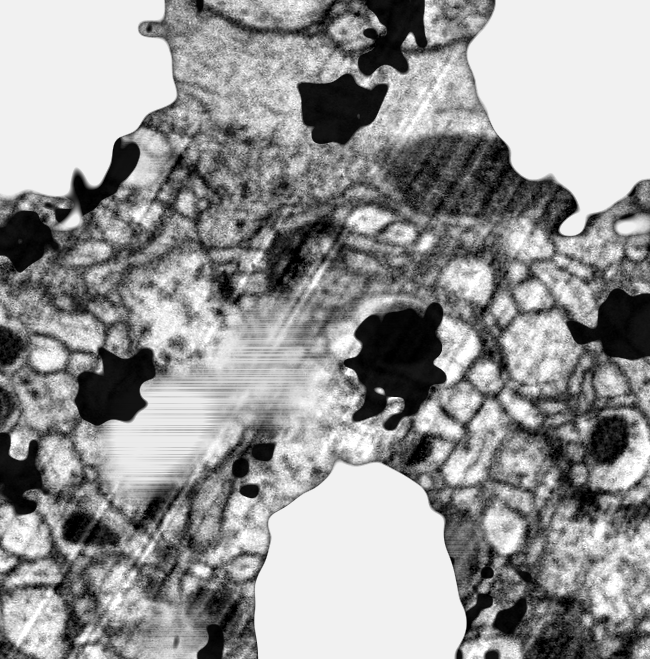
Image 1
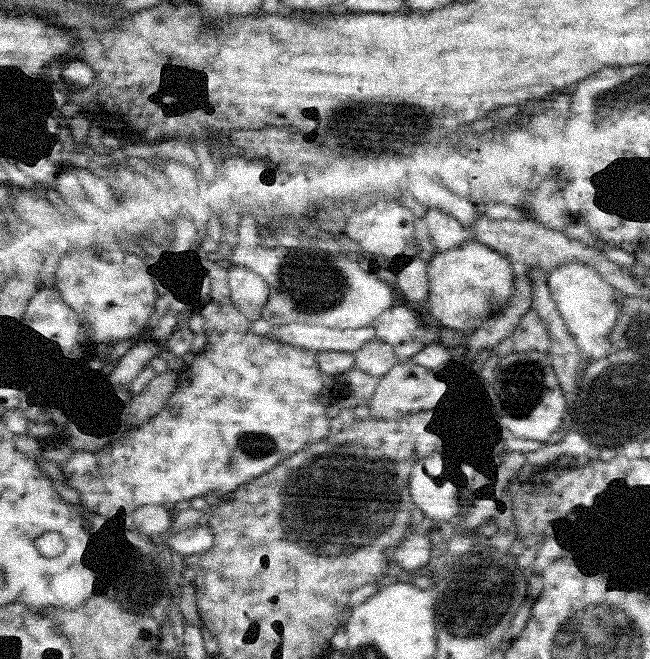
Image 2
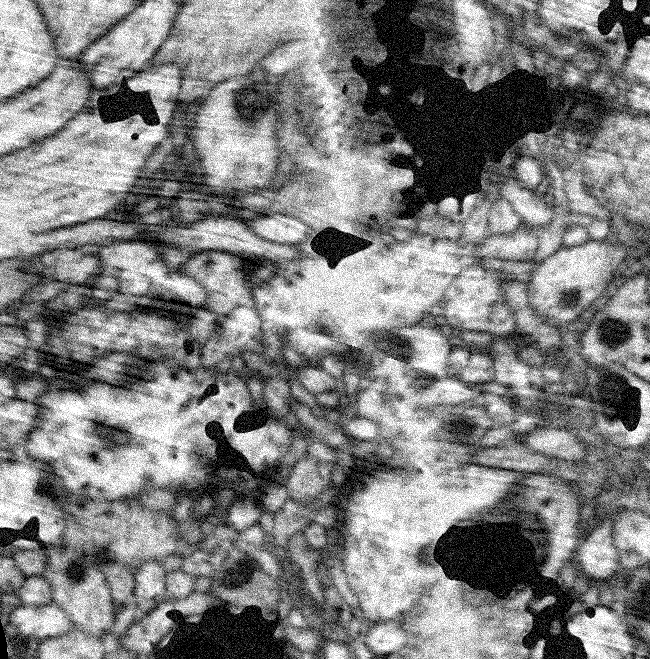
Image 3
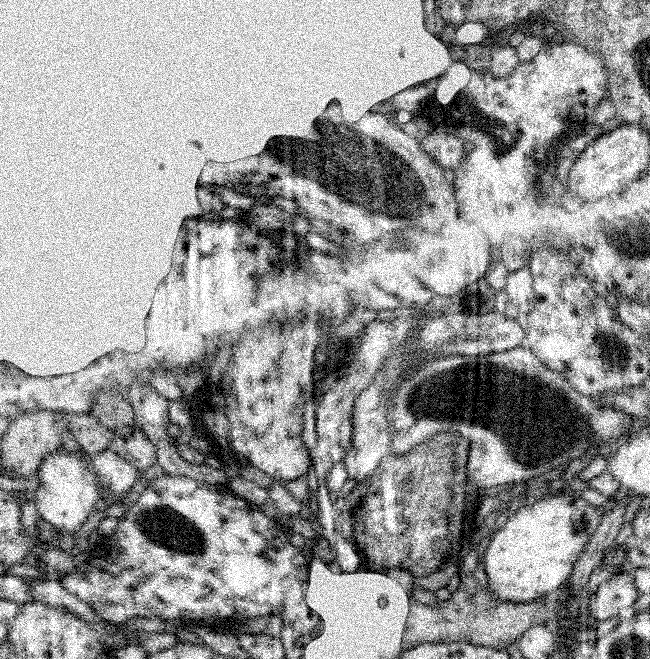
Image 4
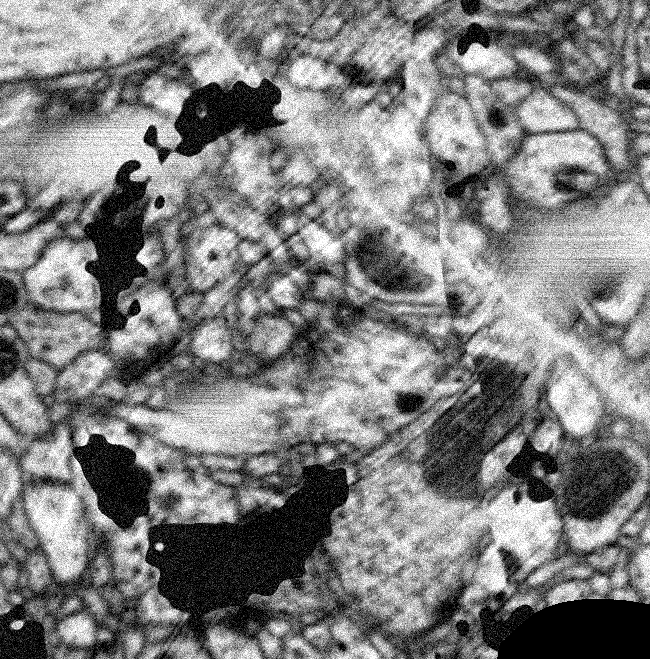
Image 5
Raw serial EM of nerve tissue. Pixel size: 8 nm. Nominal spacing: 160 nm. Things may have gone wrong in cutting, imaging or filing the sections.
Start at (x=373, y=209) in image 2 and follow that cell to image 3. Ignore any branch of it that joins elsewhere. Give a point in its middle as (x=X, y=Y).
(x=474, y=299)

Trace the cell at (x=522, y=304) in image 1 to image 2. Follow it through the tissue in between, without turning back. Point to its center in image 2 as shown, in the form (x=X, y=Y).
(x=446, y=233)

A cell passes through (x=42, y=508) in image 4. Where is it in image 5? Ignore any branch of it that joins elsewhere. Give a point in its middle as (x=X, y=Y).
(x=60, y=523)

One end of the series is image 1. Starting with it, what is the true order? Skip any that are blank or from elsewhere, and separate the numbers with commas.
1, 2, 5, 3, 4

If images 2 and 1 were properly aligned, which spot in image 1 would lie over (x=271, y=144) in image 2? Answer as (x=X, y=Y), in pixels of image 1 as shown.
(x=385, y=190)

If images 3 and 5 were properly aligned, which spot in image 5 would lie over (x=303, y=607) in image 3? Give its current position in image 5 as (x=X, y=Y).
(x=264, y=440)

